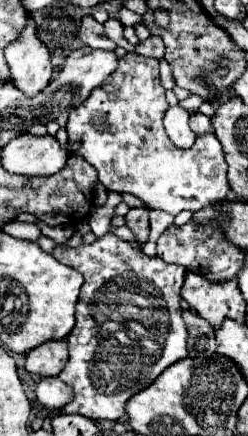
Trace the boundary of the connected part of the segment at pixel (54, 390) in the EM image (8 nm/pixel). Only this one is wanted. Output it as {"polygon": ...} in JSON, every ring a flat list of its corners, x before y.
{"polygon":[[42,377,36,387,36,399,44,407,58,411,62,405,72,401,72,389,58,377]]}

